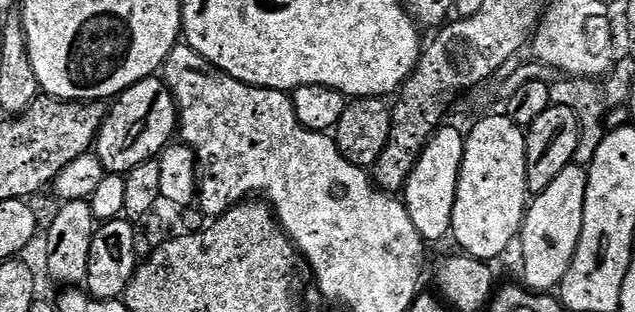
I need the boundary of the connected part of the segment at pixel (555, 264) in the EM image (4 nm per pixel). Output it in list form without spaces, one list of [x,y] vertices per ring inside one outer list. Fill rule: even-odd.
[[[571,164],[545,187],[545,191],[534,194],[523,219],[521,245],[523,241],[522,284],[532,291],[551,291],[562,286],[563,276],[573,263],[577,243],[581,239],[581,227],[585,215],[585,187],[587,171],[582,165]]]

